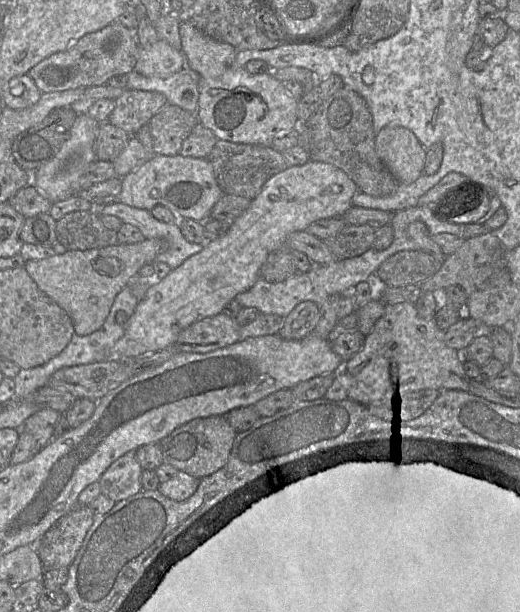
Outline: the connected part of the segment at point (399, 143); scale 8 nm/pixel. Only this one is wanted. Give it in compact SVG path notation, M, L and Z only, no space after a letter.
M383 127L375 136L375 148L399 184L413 183L424 173L426 148L409 129Z

